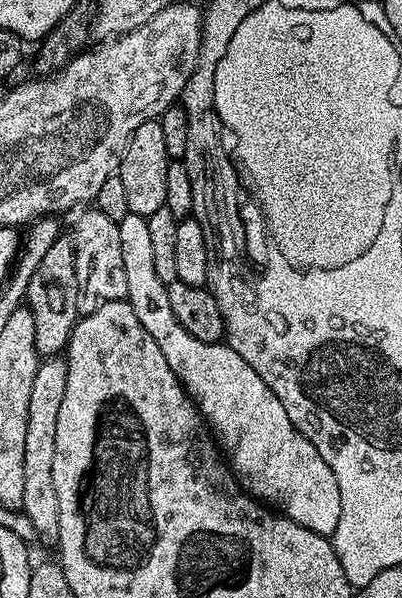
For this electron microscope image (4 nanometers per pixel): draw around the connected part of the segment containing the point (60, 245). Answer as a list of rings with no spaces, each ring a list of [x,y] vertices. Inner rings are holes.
[[[66,233],[59,234],[58,239],[52,241],[51,247],[48,248],[48,254],[37,266],[36,273],[32,273],[32,281],[28,281],[24,303],[32,313],[32,322],[35,325],[35,347],[39,356],[49,357],[65,352],[72,329],[79,321],[75,263],[73,238]]]

